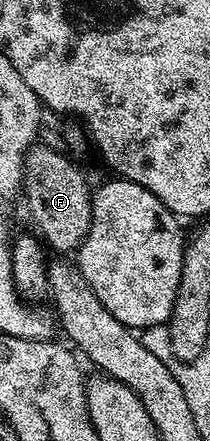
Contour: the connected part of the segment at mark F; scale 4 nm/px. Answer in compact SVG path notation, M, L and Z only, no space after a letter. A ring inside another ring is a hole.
M36 144L24 155L22 194L28 197L28 210L36 221L39 237L53 251L79 251L92 223L92 195L84 174L56 150ZM40 229L40 230L39 230ZM52 246L53 247L52 247Z

